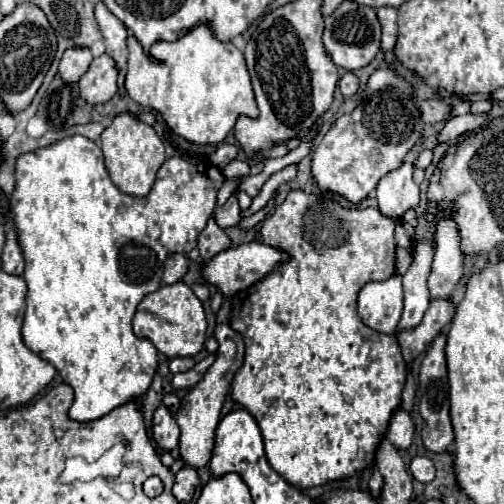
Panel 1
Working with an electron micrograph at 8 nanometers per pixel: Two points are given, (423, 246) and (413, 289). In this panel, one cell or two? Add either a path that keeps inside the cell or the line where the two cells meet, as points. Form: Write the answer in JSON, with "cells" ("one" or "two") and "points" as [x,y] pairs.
{"cells":"one","points":[[422,269]]}

